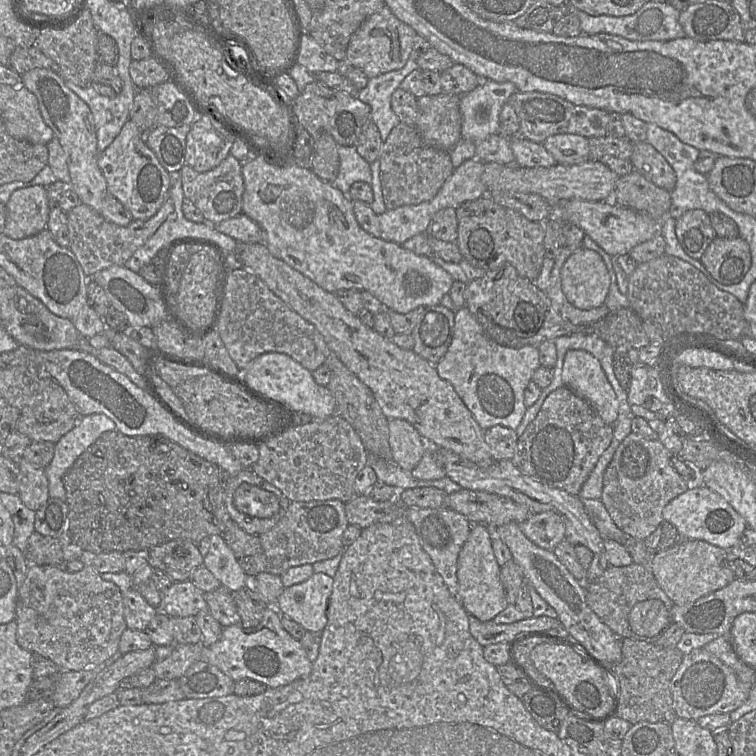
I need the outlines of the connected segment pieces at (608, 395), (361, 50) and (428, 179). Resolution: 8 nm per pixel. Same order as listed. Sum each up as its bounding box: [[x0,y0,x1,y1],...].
[[562,350,619,424],[345,5,416,79],[380,122,453,210]]

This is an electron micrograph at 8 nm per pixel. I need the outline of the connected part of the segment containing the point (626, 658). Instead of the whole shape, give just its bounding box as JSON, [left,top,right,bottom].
[614,638,684,725]

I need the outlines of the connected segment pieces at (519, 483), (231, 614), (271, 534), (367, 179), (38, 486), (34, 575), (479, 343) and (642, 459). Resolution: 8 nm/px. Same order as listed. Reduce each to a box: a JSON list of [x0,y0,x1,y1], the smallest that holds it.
[[435,449,604,553],[205,586,241,628],[259,499,348,575],[332,145,371,195],[17,458,50,511],[16,563,127,671],[435,306,540,431],[601,432,688,540]]

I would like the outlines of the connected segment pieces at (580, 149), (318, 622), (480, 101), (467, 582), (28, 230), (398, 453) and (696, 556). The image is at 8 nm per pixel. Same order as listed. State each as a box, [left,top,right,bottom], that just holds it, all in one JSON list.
[[542,135,589,165],[275,573,333,633],[459,80,516,144],[457,524,509,621],[4,187,50,240],[388,419,428,471],[650,540,734,605]]

